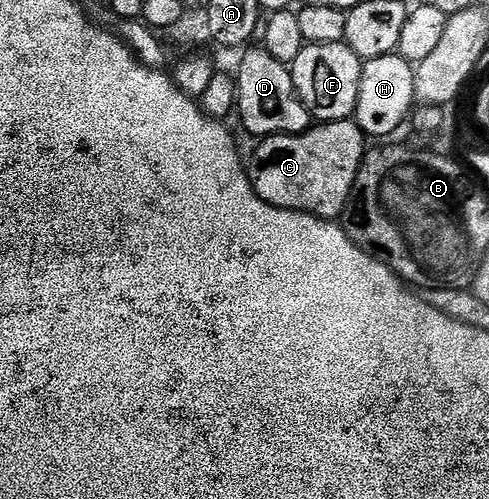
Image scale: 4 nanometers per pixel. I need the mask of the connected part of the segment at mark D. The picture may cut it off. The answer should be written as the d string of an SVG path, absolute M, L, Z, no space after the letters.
M257 45L242 52L242 59L236 78L236 112L244 129L255 139L277 134L304 133L313 123L311 113L296 95L290 68L272 57L268 51Z

